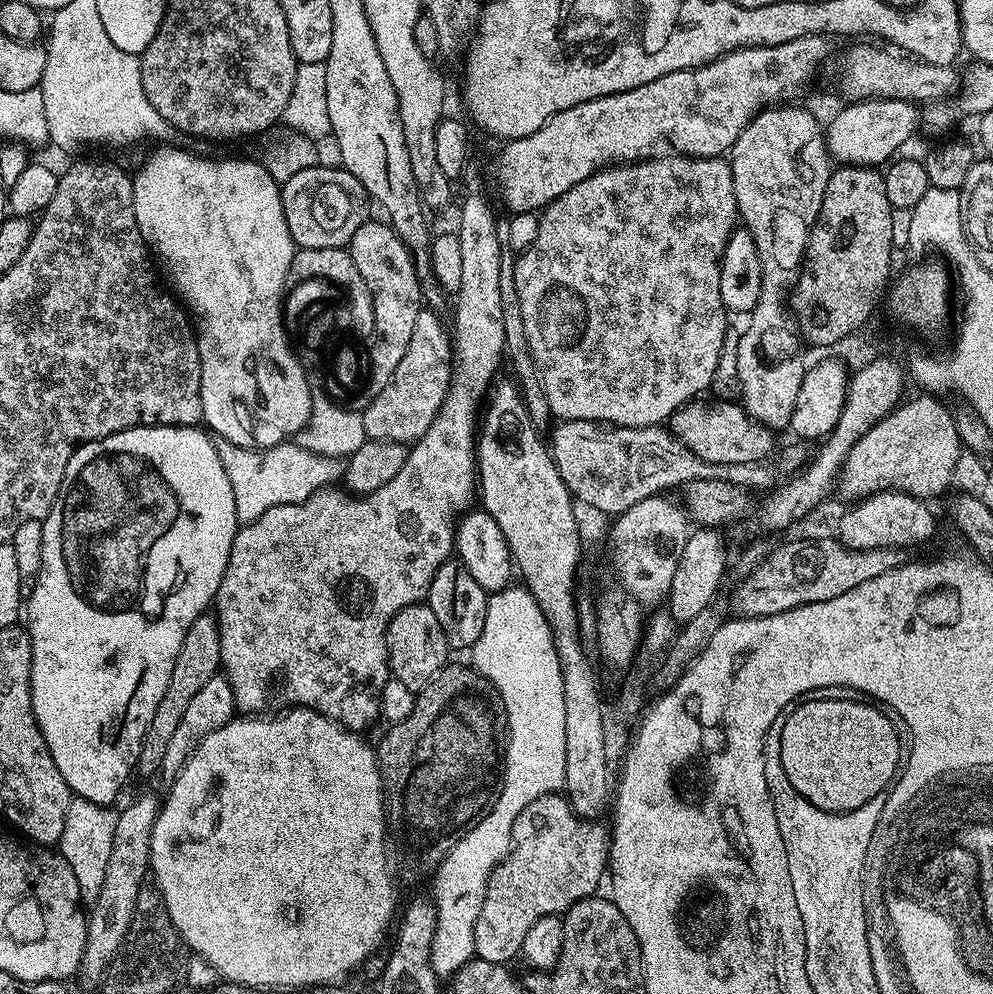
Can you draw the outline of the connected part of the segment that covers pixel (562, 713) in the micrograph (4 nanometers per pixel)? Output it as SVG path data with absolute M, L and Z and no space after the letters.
M509 586L501 592L493 592L488 598L486 610L486 626L482 626L482 634L478 642L470 649L471 667L475 668L485 681L494 685L494 691L502 705L502 716L505 721L512 723L512 733L508 736L508 744L502 748L502 783L492 808L465 834L446 854L440 863L436 882L430 889L433 900L438 902L438 930L434 934L432 949L436 951L436 960L432 968L438 974L447 977L456 975L463 964L476 956L474 944L475 922L482 908L482 899L487 890L487 882L491 872L508 856L513 848L512 827L520 811L528 803L543 795L559 793L566 774L566 734L562 730L566 722L566 710L562 707L561 693L562 678L560 677L560 663L552 637L552 627L544 617L538 602L532 593L523 586Z

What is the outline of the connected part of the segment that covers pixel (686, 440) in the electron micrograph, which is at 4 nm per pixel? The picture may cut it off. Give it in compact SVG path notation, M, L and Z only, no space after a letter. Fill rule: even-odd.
M697 398L684 404L674 413L670 421L670 431L694 454L712 463L754 462L769 459L768 455L771 454L772 447L776 444L775 438L772 437L775 436L773 429L766 428L757 420L753 420L739 403L731 404L728 400L716 400L713 404L703 404L702 401L703 399Z

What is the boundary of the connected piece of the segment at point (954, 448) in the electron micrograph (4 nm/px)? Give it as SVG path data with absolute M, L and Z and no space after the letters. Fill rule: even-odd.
M916 394L913 400L905 399L903 402L897 404L896 409L886 417L885 420L878 421L874 427L870 430L866 430L866 434L862 434L862 438L854 444L854 450L850 450L850 454L846 458L846 462L842 466L840 471L840 478L838 481L838 496L844 500L852 500L848 502L859 502L865 500L867 496L872 496L875 492L905 492L911 496L917 496L918 499L928 502L931 501L931 496L940 496L944 491L949 487L950 489L954 484L954 470L958 466L958 458L962 451L962 445L960 442L958 430L955 428L955 418L953 416L953 409L946 406L940 401L940 398L937 398L932 394Z

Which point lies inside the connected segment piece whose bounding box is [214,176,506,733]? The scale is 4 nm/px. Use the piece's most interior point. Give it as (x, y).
(310, 589)

